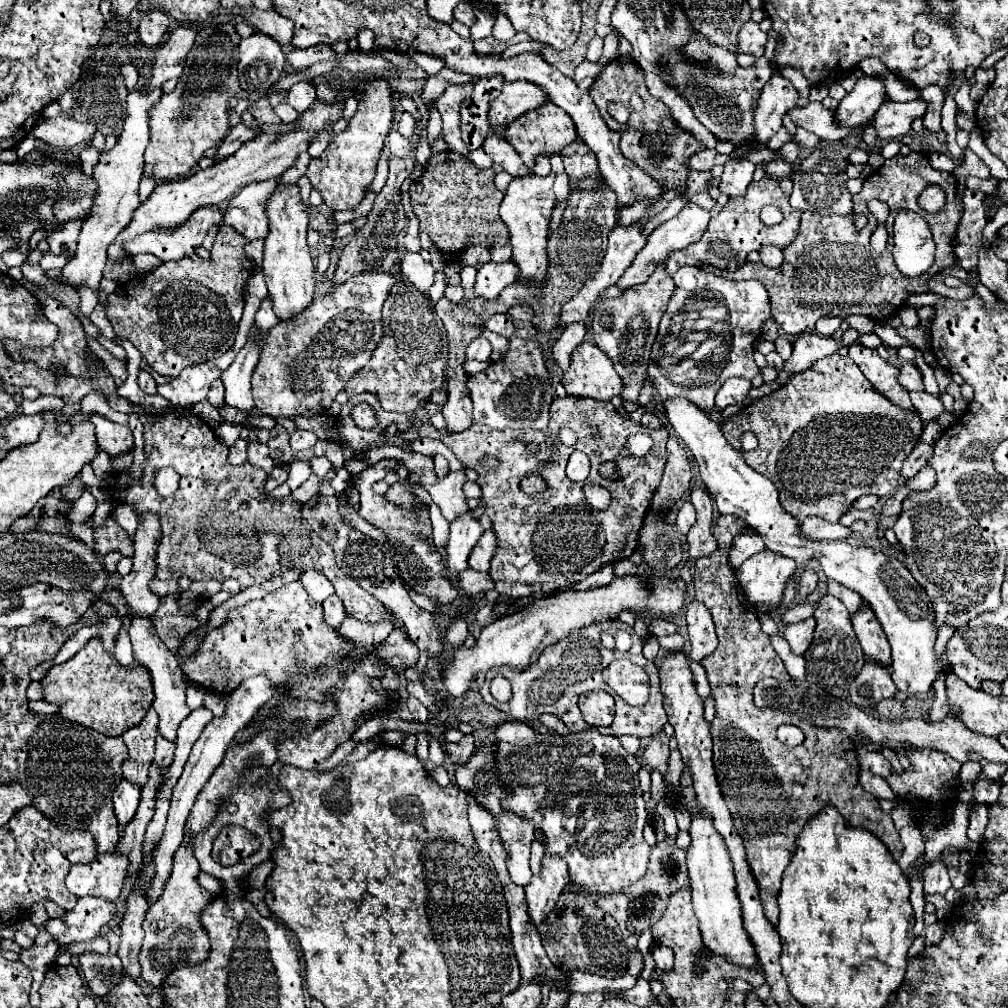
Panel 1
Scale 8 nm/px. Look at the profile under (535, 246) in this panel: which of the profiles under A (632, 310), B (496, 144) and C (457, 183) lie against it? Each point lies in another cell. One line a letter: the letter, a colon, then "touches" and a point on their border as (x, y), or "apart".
A: apart
B: touches (523, 176)
C: touches (502, 219)

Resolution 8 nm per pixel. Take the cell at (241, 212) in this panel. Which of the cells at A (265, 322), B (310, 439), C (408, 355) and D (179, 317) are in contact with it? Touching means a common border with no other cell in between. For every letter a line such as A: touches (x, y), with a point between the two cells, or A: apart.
A: apart
B: apart
C: apart
D: touches (236, 231)

